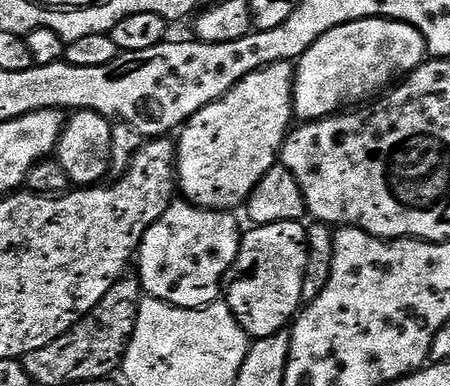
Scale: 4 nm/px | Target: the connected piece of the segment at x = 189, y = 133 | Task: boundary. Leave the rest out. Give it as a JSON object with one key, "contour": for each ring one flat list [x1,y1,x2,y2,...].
{"contour":[[291,63,271,64,259,68,244,76,229,90,221,100,215,100,210,106,198,110,179,129,176,146,176,179,183,199,189,204,197,204,200,208,209,208,215,212,236,210,243,205,254,186,262,182,264,175,277,167,280,159,280,147,294,124,292,110,292,78,294,68]]}

